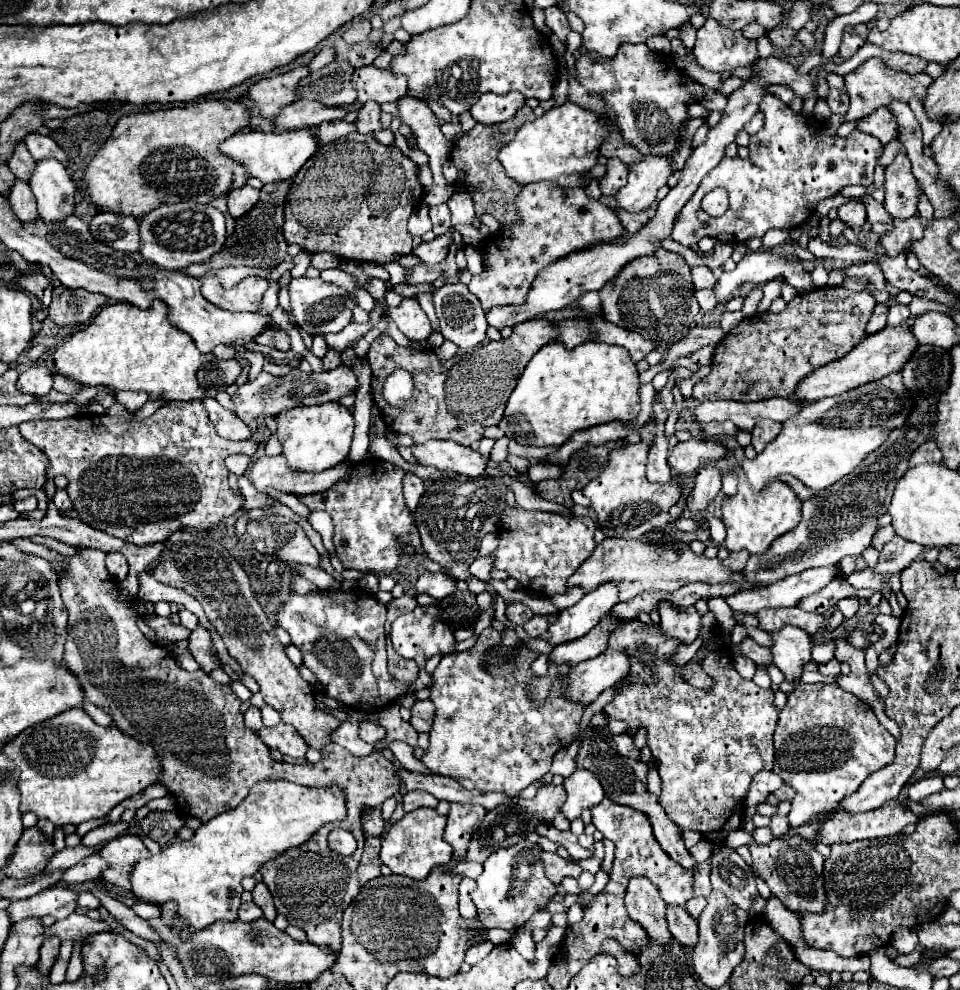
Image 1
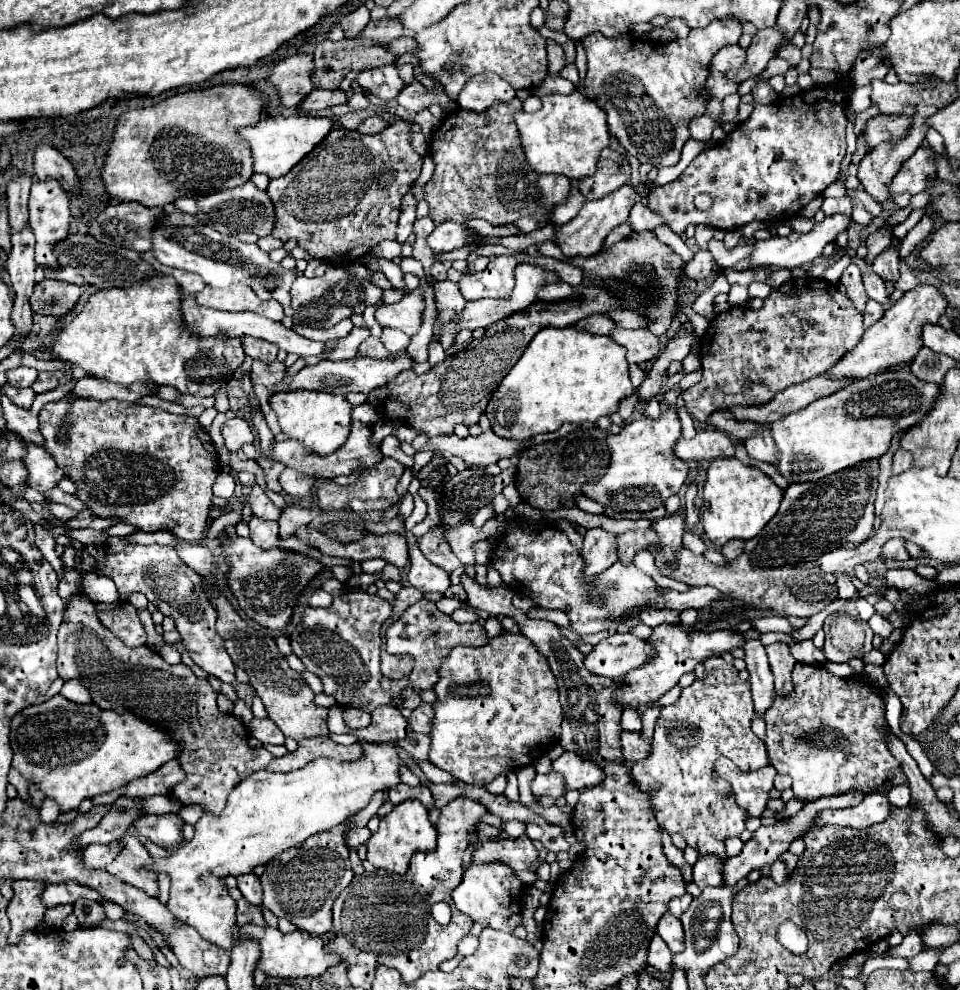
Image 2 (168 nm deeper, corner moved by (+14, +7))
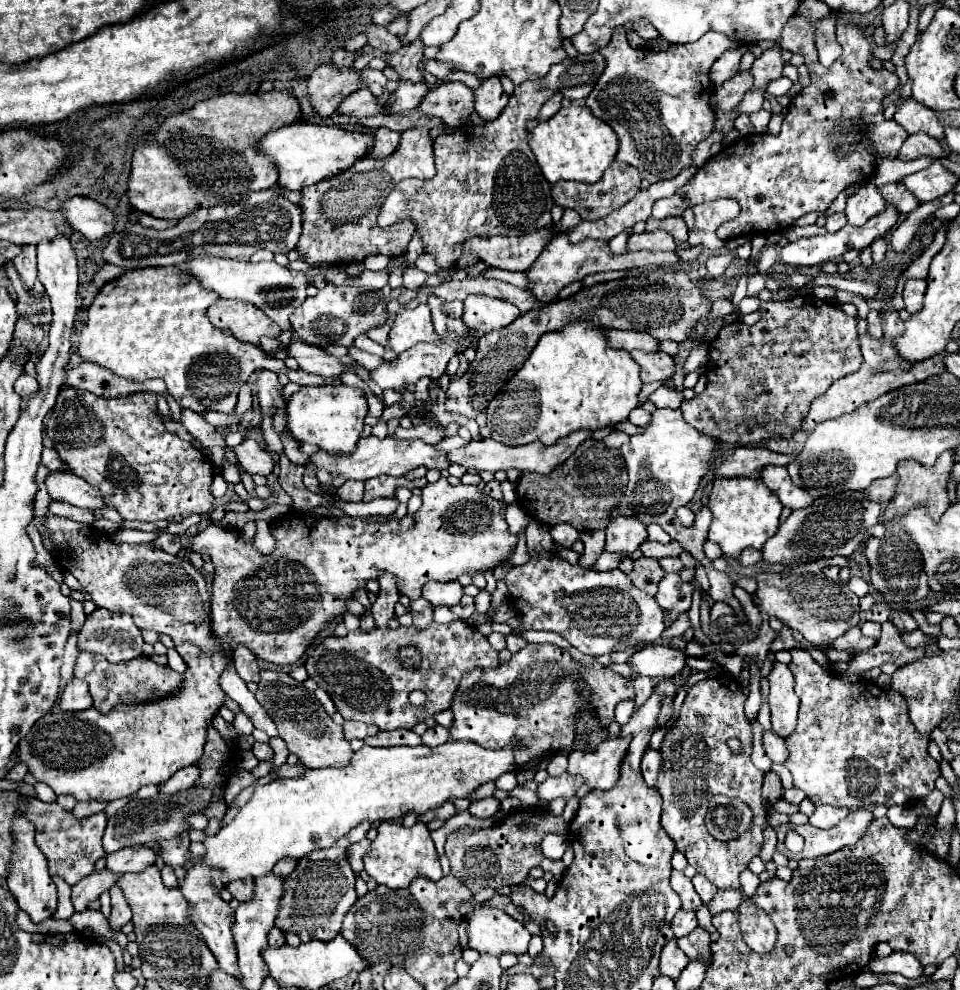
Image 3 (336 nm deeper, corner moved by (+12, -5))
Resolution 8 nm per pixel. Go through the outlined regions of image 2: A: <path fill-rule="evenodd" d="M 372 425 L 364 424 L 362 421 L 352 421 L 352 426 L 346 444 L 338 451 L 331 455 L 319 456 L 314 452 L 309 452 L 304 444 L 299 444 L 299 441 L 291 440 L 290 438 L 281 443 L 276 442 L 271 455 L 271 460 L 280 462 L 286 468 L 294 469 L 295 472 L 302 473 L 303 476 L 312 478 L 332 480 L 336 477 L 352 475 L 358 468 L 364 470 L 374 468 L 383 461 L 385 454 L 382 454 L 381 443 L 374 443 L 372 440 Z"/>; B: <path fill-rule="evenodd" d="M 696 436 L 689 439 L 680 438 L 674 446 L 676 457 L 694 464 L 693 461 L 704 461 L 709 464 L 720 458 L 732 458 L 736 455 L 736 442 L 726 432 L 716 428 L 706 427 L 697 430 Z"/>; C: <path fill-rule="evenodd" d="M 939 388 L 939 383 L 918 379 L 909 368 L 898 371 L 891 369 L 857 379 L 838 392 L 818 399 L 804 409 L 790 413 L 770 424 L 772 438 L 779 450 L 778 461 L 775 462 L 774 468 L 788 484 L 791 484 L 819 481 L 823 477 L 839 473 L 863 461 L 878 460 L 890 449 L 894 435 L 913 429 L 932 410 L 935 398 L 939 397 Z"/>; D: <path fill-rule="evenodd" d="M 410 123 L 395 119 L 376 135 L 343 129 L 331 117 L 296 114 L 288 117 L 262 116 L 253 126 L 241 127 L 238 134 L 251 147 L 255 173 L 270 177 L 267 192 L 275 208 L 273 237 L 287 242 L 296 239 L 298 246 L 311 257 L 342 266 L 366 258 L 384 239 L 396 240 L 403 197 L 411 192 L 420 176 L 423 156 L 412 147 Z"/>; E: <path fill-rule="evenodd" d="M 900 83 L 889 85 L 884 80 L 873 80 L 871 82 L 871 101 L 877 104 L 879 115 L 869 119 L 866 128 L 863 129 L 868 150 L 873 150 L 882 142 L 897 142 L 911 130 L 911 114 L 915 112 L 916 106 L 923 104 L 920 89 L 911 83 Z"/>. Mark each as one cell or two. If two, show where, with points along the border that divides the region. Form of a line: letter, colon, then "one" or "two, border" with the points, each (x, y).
A: one
B: one
C: one
D: two, border (336, 125), (288, 172), (271, 180)
E: two, border (879, 114), (904, 113), (910, 116)

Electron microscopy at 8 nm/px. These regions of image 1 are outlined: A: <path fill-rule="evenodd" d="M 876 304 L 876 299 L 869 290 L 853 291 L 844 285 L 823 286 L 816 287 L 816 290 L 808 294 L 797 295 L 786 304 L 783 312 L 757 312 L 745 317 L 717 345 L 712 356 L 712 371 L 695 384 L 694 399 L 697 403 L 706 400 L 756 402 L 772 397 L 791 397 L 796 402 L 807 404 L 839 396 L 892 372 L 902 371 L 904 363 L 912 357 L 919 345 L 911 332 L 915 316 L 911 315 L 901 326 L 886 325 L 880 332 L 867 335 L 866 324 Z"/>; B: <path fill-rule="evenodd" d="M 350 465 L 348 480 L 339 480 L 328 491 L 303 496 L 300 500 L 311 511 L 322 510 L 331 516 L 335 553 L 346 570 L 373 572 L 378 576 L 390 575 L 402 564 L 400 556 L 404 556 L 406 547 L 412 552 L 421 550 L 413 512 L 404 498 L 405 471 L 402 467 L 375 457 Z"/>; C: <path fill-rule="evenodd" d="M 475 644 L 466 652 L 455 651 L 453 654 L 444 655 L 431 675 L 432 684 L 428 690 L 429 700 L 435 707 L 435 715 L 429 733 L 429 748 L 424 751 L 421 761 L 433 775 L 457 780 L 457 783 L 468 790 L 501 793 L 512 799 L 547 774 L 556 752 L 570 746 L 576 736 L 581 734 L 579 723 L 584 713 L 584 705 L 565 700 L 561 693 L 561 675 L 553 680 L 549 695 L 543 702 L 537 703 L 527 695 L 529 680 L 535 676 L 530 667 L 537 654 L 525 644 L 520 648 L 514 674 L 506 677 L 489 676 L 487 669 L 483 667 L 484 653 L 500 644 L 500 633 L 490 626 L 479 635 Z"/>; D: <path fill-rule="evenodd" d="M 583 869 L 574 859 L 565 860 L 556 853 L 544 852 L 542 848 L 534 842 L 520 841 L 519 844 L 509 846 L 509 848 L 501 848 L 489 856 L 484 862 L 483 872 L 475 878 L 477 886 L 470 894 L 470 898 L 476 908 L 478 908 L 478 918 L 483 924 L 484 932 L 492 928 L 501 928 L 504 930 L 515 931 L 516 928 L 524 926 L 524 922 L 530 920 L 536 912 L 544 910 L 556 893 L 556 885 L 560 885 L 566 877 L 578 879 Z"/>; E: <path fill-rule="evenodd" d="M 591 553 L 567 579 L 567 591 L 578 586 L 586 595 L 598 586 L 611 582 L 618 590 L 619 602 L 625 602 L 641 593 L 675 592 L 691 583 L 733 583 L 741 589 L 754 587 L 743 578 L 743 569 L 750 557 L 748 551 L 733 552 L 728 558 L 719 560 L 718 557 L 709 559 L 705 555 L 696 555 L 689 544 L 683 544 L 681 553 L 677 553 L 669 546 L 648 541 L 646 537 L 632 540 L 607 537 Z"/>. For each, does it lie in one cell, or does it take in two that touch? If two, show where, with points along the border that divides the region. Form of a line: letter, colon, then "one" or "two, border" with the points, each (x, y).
A: two, border (867, 335), (842, 357), (825, 363), (808, 373), (795, 386), (792, 397)
B: one
C: one
D: two, border (544, 852), (540, 856), (540, 862), (545, 875), (555, 885)
E: two, border (721, 560), (720, 562), (726, 568), (742, 571)

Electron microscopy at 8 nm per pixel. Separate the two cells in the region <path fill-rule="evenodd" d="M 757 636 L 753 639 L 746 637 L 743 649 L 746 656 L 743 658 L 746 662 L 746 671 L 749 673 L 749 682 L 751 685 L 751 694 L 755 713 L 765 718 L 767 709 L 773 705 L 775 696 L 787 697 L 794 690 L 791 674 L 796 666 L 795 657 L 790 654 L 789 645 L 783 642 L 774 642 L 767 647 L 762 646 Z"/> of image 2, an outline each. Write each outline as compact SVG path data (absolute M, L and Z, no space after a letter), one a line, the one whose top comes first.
M757 636L753 639L746 637L743 646L746 656L743 659L746 662L746 671L750 675L749 682L755 713L765 718L767 709L770 709L774 703L775 689L769 660L762 645Z
M774 642L765 647L774 679L775 696L787 697L794 690L791 674L796 666L795 657L790 654L789 645Z

